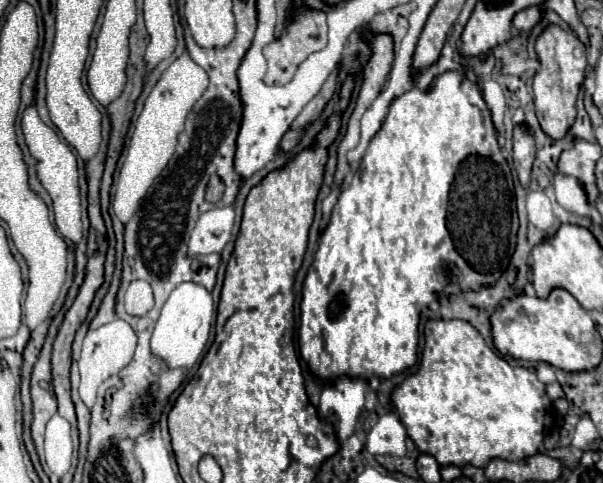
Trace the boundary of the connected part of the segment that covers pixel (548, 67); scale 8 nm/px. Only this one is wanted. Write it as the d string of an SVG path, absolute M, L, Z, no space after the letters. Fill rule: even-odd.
M552 24L538 36L536 54L542 64L542 68L540 68L540 72L536 72L534 84L532 84L536 118L548 138L560 140L566 136L566 132L570 130L570 126L576 120L576 98L578 98L580 86L586 78L586 48L574 32L566 32L566 30L558 28L556 24Z

